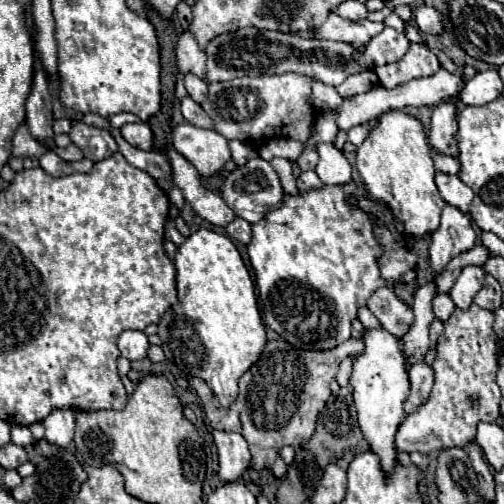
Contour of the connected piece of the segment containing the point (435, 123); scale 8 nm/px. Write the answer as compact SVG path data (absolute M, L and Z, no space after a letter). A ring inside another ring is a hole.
M443 102L433 110L431 116L431 132L429 132L429 144L437 154L445 156L457 156L457 118L455 118L455 106L451 102Z

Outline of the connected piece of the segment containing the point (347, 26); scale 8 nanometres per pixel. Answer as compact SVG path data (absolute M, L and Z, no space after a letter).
M331 12L329 18L327 18L327 22L321 24L319 28L313 28L313 32L315 32L317 40L349 42L349 44L361 46L361 44L369 42L369 38L373 38L375 34L379 34L383 28L385 28L385 24L373 24L369 20L351 22L351 20L343 20L335 12Z

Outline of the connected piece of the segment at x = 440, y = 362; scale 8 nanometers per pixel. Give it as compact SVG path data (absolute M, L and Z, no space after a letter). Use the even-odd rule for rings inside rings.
M471 304L467 312L455 308L437 340L433 390L427 402L409 414L397 430L395 444L399 452L437 454L445 448L465 446L475 440L477 422L495 422L501 416L501 392L495 382L499 370L499 336L493 330L493 322L495 314L477 304Z

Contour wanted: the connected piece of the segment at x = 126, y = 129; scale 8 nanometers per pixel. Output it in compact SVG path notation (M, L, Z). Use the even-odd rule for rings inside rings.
M137 122L137 124L125 124L121 126L121 136L135 148L139 150L151 150L153 144L153 132L149 128L149 124Z

